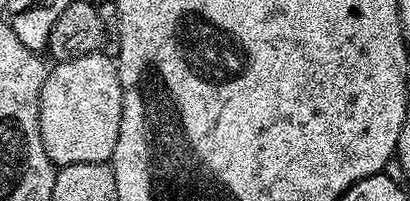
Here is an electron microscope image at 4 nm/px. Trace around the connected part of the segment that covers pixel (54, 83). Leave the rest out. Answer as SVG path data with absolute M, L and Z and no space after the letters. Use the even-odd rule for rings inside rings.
M103 51L86 54L82 58L61 60L56 69L44 77L40 95L40 137L46 154L53 165L81 164L82 162L111 161L114 146L118 142L118 130L122 122L122 86L118 78L116 60Z

